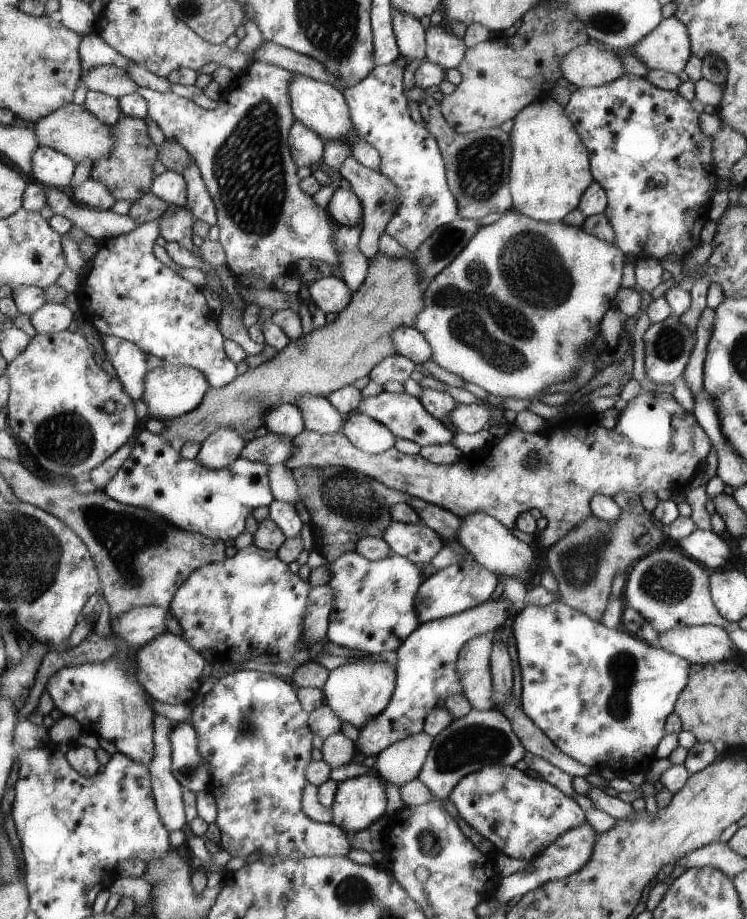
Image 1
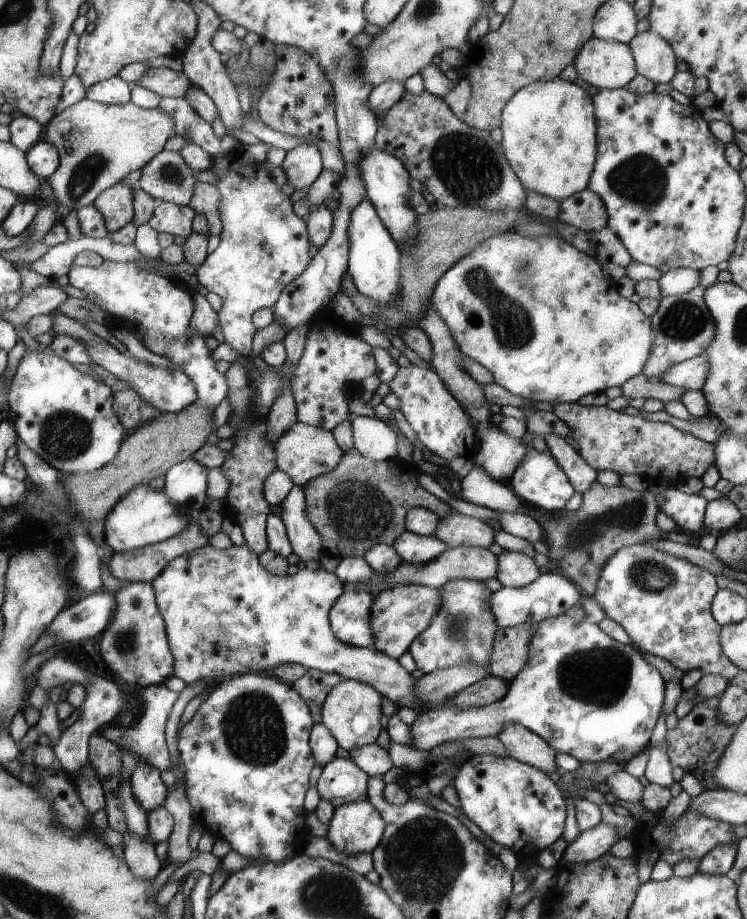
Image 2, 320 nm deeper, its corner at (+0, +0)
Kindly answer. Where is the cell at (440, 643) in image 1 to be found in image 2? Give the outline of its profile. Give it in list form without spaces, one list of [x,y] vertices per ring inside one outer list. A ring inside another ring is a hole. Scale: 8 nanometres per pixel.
[[[556,571],[540,574],[536,581],[518,588],[502,587],[489,594],[489,612],[496,619],[496,629],[511,628],[519,624],[537,626],[543,620],[564,614],[580,600],[581,592],[568,579]]]

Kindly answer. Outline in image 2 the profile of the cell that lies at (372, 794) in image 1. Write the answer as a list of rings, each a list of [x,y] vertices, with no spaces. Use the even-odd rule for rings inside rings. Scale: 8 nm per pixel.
[[[367,798],[337,807],[329,822],[328,838],[347,853],[372,852],[381,845],[386,823],[381,810]]]

